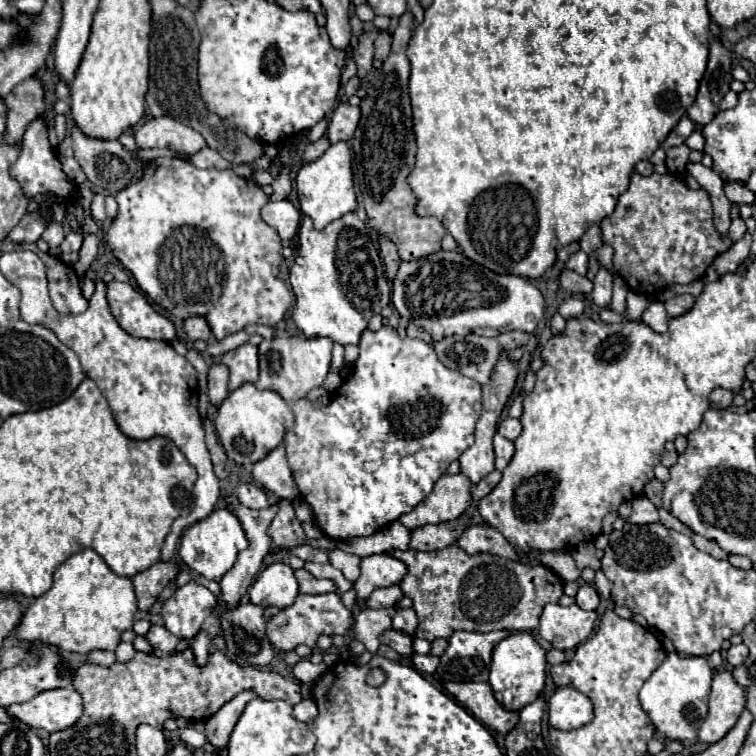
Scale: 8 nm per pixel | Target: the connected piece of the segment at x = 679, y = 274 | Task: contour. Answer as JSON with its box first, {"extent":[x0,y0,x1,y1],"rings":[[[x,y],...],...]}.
{"extent":[600,172,732,294],"rings":[[[634,172],[630,188],[618,198],[614,212],[606,216],[600,222],[600,226],[602,226],[604,244],[614,248],[614,258],[612,258],[614,270],[626,280],[630,290],[646,294],[658,292],[668,284],[690,284],[702,278],[712,260],[732,246],[732,240],[728,236],[722,236],[714,228],[712,204],[708,192],[704,188],[692,190],[672,174],[654,172],[652,176],[640,176]]]}

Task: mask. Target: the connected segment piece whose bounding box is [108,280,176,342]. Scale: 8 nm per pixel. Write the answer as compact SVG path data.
M110 282L108 284L108 304L112 308L114 318L118 324L132 336L138 338L154 338L172 342L176 336L174 324L158 314L146 296L138 290L134 290L130 284L124 282Z

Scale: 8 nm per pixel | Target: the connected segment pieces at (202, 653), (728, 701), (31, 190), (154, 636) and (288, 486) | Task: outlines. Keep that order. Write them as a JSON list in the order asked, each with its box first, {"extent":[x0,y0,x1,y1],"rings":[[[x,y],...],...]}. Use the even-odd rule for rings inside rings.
[{"extent":[192,630,210,664],"rings":[[[200,630],[192,642],[192,650],[196,660],[200,660],[200,664],[204,664],[204,660],[208,658],[208,648],[210,648],[210,636],[206,630]]]},{"extent":[700,670,746,744],"rings":[[[718,670],[712,678],[710,692],[710,712],[700,728],[700,742],[714,744],[722,740],[730,728],[738,722],[740,714],[746,708],[744,688],[734,680],[730,670]]]},{"extent":[12,120,76,198],"rings":[[[34,120],[22,138],[22,154],[12,166],[12,176],[22,184],[22,190],[28,198],[34,198],[40,192],[52,192],[54,196],[72,196],[76,186],[68,180],[68,176],[62,172],[62,166],[56,158],[56,150],[48,142],[48,132],[46,132],[46,122],[44,120]]]},{"extent":[144,624,178,652],"rings":[[[156,624],[150,626],[150,630],[148,630],[148,634],[144,638],[148,640],[150,646],[154,646],[154,648],[158,648],[162,652],[172,652],[176,648],[176,644],[178,644],[176,636],[172,636],[164,626],[156,626]]]},{"extent":[252,446,300,500],"rings":[[[282,446],[274,448],[264,460],[256,462],[252,476],[254,476],[254,482],[272,490],[278,498],[294,500],[300,496],[296,482],[292,478],[288,460],[286,460],[286,452]]]}]

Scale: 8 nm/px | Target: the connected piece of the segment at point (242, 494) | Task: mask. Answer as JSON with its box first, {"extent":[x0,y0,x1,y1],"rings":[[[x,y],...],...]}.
{"extent":[238,484,268,508],"rings":[[[240,484],[238,486],[238,500],[240,504],[248,506],[248,508],[268,508],[268,500],[264,490],[260,490],[256,484]]]}

